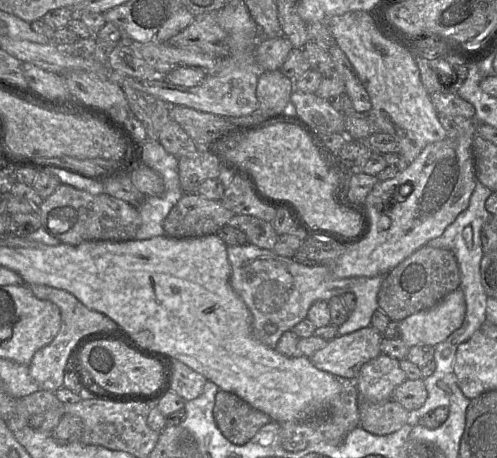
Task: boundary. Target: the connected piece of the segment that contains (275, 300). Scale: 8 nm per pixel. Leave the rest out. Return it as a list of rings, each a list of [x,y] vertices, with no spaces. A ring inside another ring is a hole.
[[[248,242],[241,246],[227,246],[227,253],[231,264],[230,284],[252,314],[254,337],[265,346],[274,349],[283,333],[303,321],[315,302],[329,301],[346,293],[356,296],[356,307],[338,327],[338,335],[371,326],[372,315],[378,309],[378,292],[384,276],[337,278],[330,266],[304,265]]]

